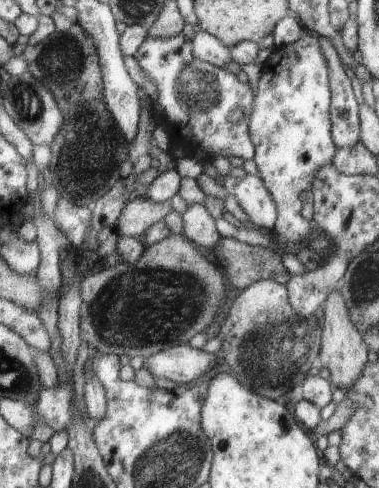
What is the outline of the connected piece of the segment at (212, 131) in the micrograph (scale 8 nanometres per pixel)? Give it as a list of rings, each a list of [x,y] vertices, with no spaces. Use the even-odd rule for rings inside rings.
[[[178,33],[170,38],[158,38],[153,36],[147,36],[145,41],[139,46],[139,49],[135,52],[134,58],[138,63],[138,66],[141,67],[142,72],[145,73],[146,77],[156,85],[156,92],[157,92],[157,102],[161,106],[163,118],[162,123],[170,129],[171,132],[171,143],[172,148],[182,148],[185,152],[184,157],[190,155],[190,157],[194,157],[195,159],[199,160],[199,163],[211,163],[216,156],[223,156],[223,157],[241,157],[244,161],[247,159],[254,159],[255,154],[255,147],[254,142],[250,138],[250,115],[251,112],[254,110],[254,97],[253,91],[250,89],[249,84],[241,83],[237,78],[237,75],[233,73],[227,73],[226,70],[223,68],[218,68],[209,62],[204,62],[200,60],[198,57],[194,55],[193,50],[193,43],[192,40],[185,38],[183,33]],[[241,108],[243,109],[244,118],[237,124],[231,124],[228,121],[228,115],[233,111],[233,109]]]

